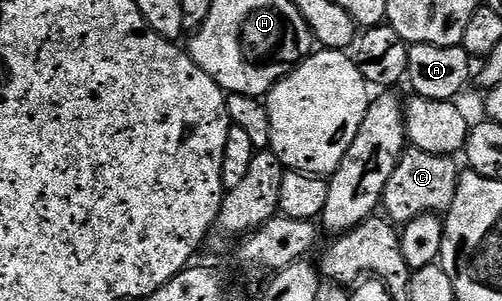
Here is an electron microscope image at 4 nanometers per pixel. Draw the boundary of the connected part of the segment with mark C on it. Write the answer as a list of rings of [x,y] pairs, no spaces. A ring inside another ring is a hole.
[[[414,147],[408,148],[399,158],[393,175],[389,175],[389,183],[385,183],[381,209],[386,220],[402,227],[422,213],[446,214],[453,203],[461,172],[460,166],[455,166],[455,160],[454,156],[442,157]]]

